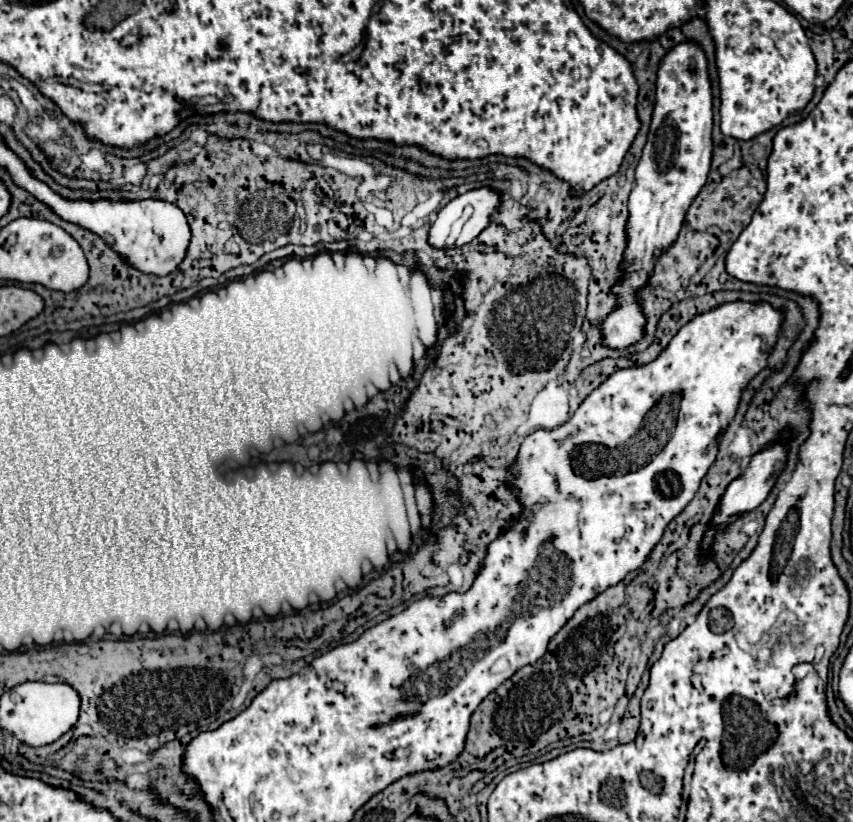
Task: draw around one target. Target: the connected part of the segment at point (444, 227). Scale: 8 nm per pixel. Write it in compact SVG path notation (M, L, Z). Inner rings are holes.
M476 188L470 192L464 192L460 196L456 196L454 200L450 200L440 212L436 222L430 228L430 244L436 248L454 248L454 246L464 246L468 242L472 242L480 232L484 232L484 228L488 228L492 214L498 212L500 208L500 192L492 190L492 188Z

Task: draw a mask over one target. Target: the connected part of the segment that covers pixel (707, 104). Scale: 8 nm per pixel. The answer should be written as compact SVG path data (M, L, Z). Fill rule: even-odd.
M684 40L674 44L660 60L656 72L656 102L648 132L648 142L636 166L636 186L628 200L628 248L624 254L624 280L614 286L620 308L602 324L602 340L608 348L626 348L640 340L644 316L634 300L636 292L648 282L656 258L676 240L684 214L700 188L712 160L712 84L708 60L700 44Z

